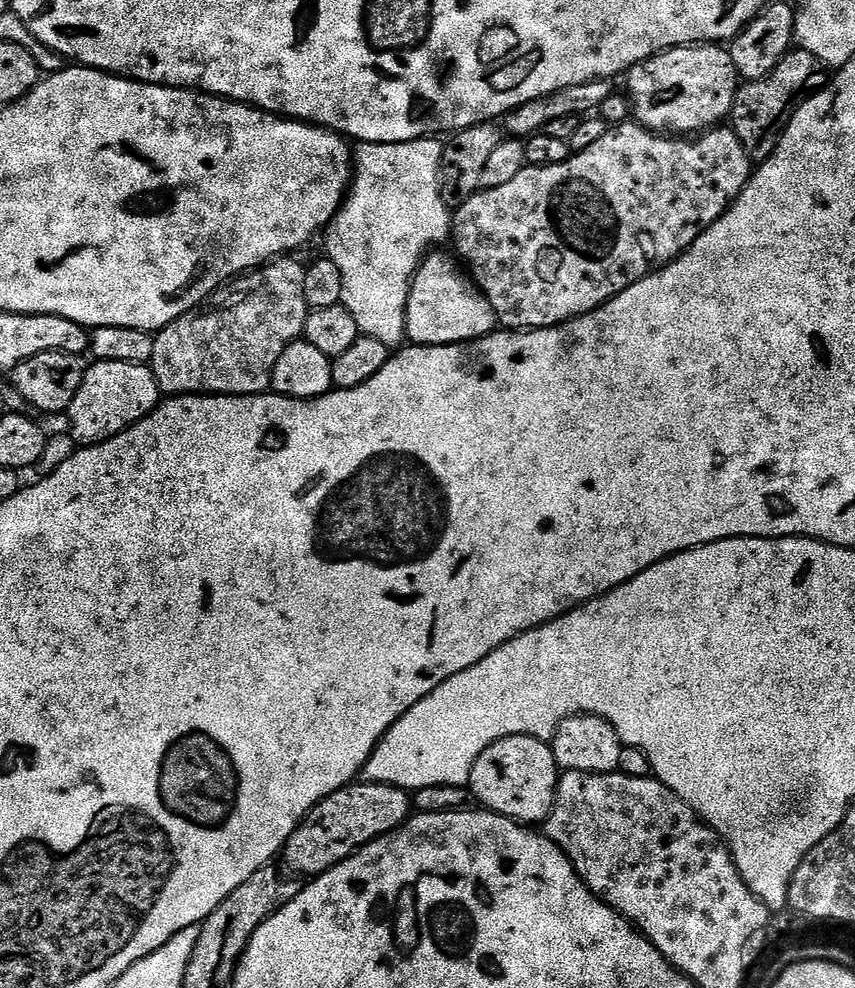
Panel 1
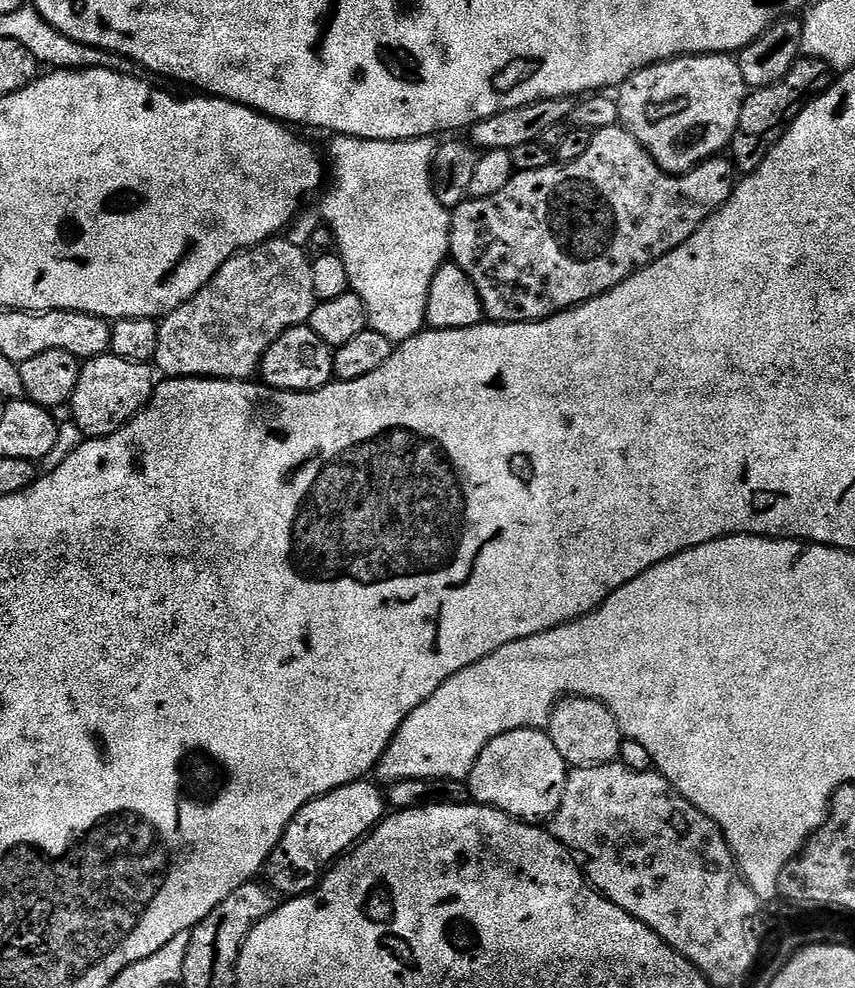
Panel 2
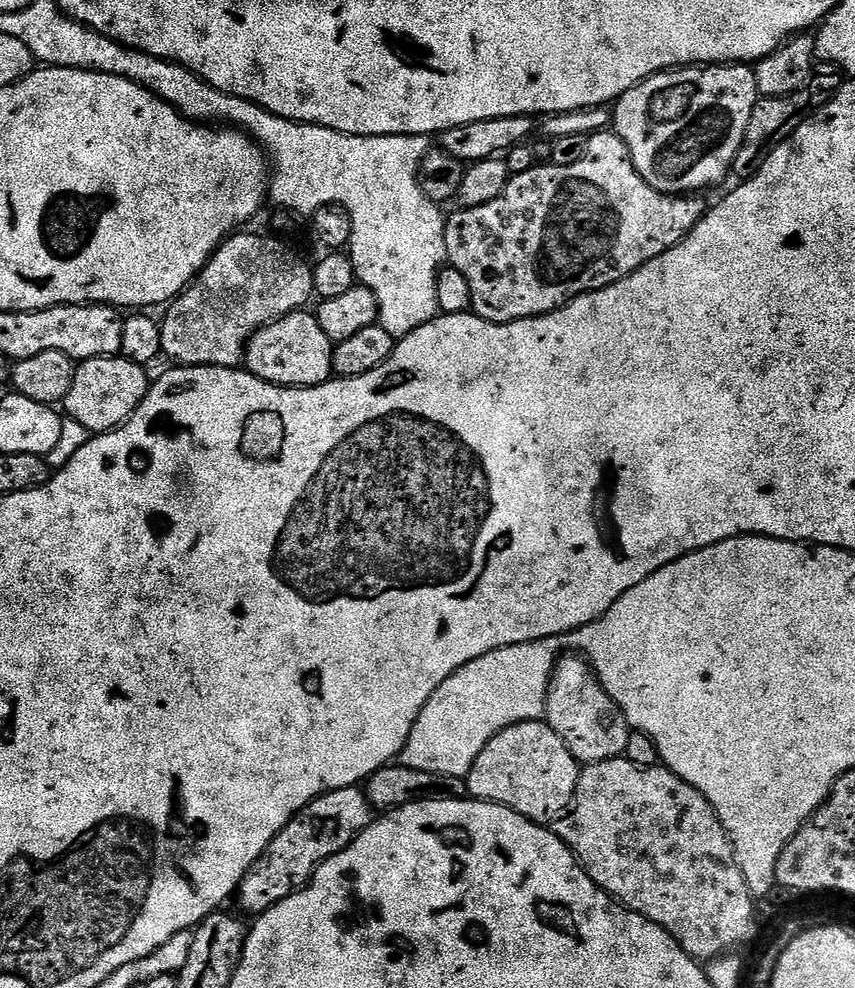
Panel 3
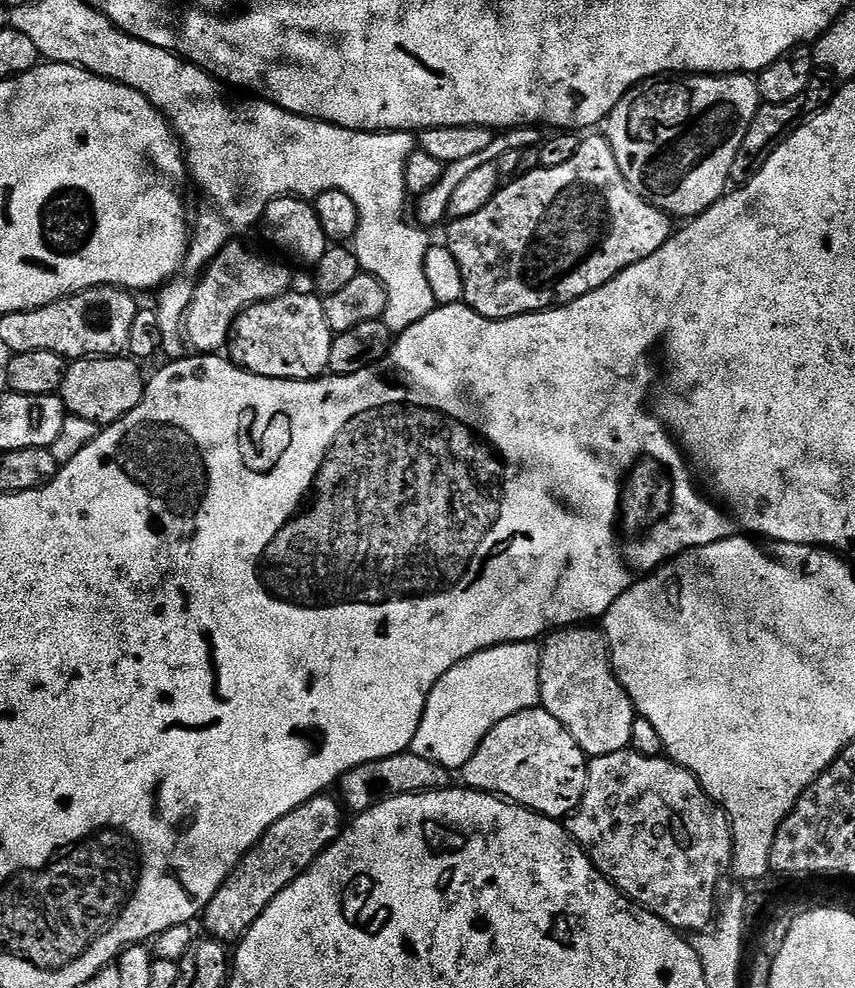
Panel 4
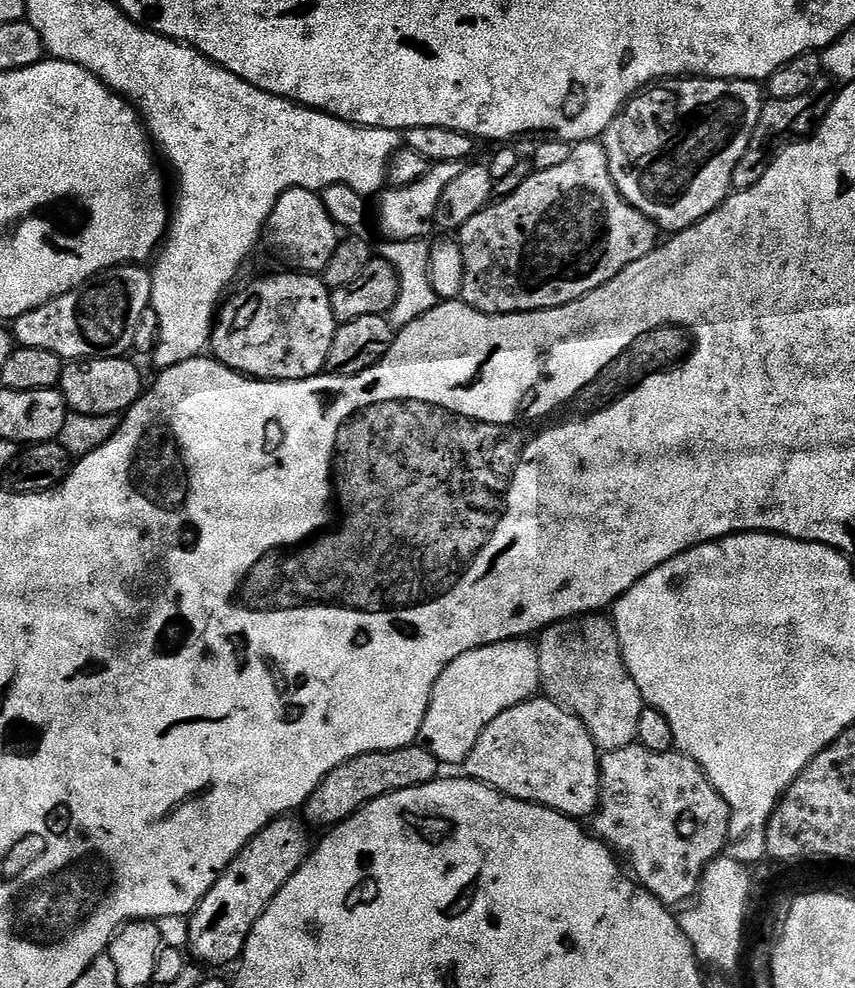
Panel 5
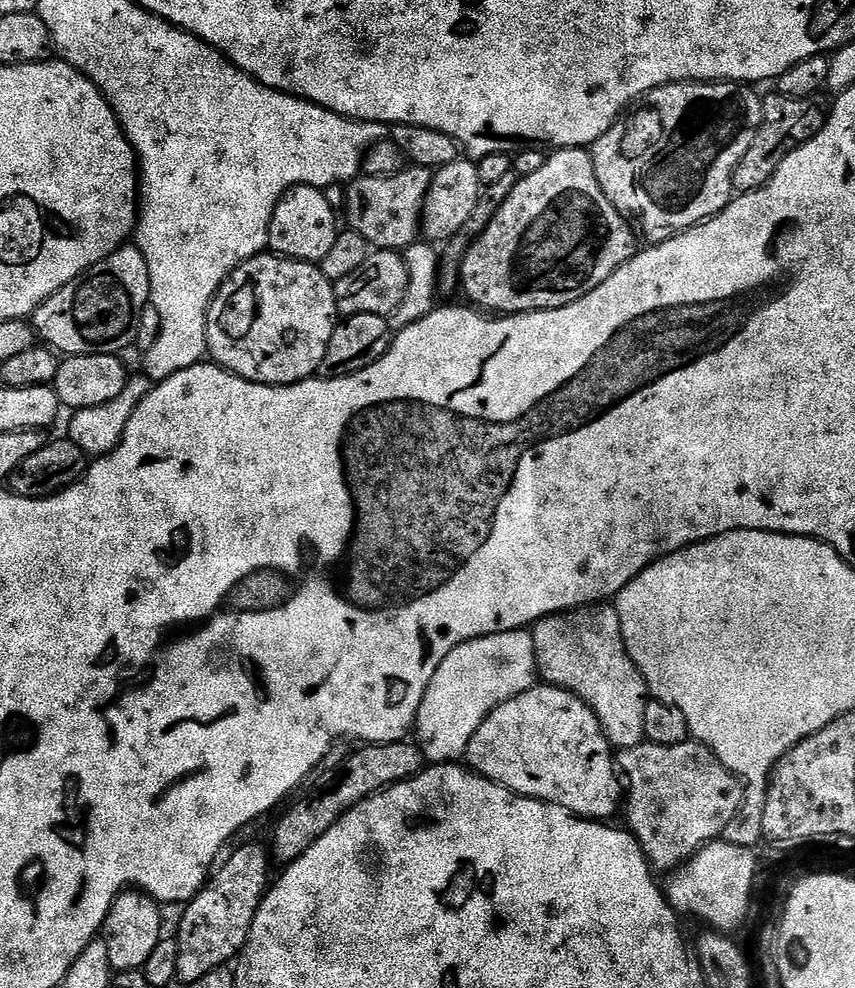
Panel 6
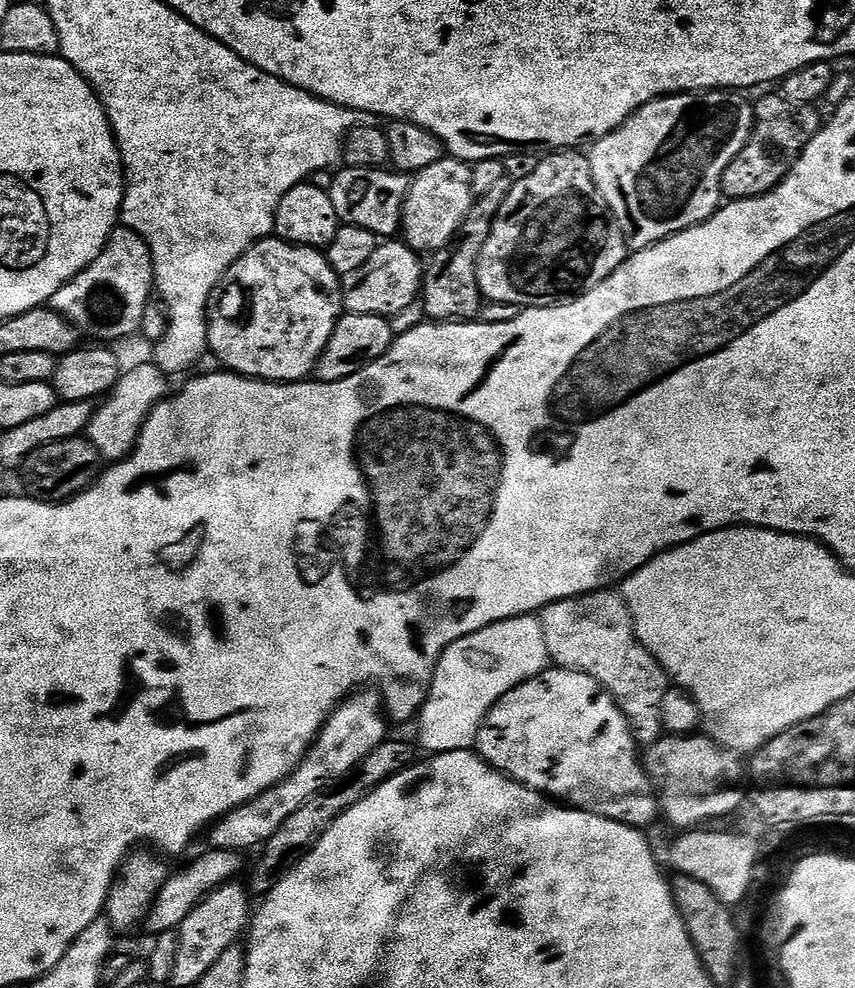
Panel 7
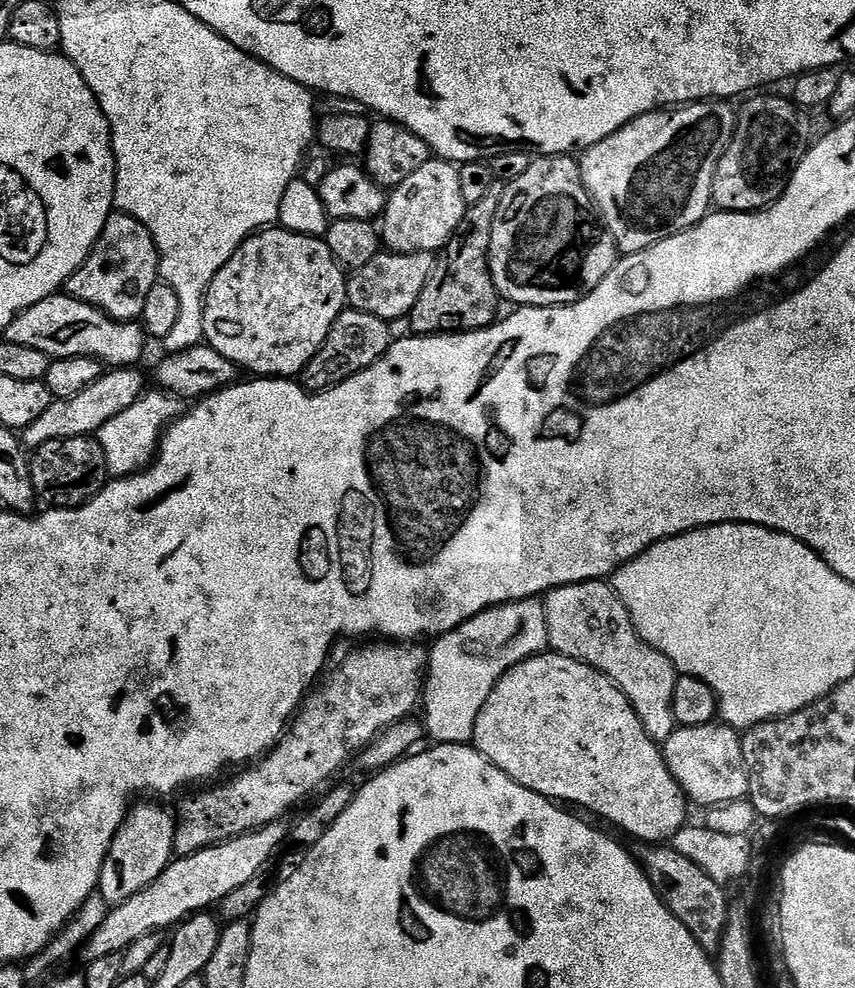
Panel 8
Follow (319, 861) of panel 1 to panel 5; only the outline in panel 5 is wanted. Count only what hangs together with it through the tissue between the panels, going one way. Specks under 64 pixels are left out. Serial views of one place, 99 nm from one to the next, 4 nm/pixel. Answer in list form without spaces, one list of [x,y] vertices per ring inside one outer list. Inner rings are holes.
[[[281,818],[272,820],[261,832],[254,834],[250,842],[226,866],[226,870],[214,882],[212,889],[202,898],[192,915],[187,917],[188,948],[192,956],[201,965],[235,965],[244,955],[244,944],[250,938],[250,930],[262,918],[266,906],[294,878],[297,870],[308,860],[308,854],[314,847],[314,840],[308,837],[309,829],[299,819]]]

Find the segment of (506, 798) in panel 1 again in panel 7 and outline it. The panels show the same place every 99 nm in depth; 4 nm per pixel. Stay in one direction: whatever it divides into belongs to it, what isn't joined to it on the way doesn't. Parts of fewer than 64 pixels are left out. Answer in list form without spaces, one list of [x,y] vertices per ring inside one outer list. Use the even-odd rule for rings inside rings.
[[[552,666],[514,686],[514,690],[505,694],[486,714],[474,748],[489,766],[553,801],[641,830],[654,823],[656,816],[658,820],[656,793],[644,771],[632,728],[616,699],[597,680],[590,678],[590,674]]]

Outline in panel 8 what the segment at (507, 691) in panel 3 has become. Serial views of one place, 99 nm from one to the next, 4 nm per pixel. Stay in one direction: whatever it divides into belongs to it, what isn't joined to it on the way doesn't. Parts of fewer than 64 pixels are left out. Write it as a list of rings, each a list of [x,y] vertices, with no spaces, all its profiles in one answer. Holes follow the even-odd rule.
[[[493,604],[474,618],[462,622],[445,636],[435,637],[428,656],[428,670],[422,693],[422,728],[436,744],[467,744],[474,734],[474,722],[490,690],[518,662],[536,656],[549,647],[541,613],[520,612],[521,605]]]

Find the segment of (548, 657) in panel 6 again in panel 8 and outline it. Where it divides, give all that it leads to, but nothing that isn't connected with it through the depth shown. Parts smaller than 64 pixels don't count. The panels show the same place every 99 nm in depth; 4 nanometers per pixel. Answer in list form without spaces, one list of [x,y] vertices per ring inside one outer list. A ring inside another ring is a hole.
[[[587,580],[577,584],[567,584],[552,589],[543,600],[542,619],[551,651],[561,652],[563,656],[586,662],[602,674],[606,674],[626,694],[626,698],[634,706],[638,718],[644,723],[653,740],[662,742],[670,738],[670,734],[678,727],[672,709],[677,670],[670,662],[670,658],[666,658],[666,654],[662,654],[641,638],[626,606],[620,601],[620,595],[612,588],[611,583],[604,580]]]

